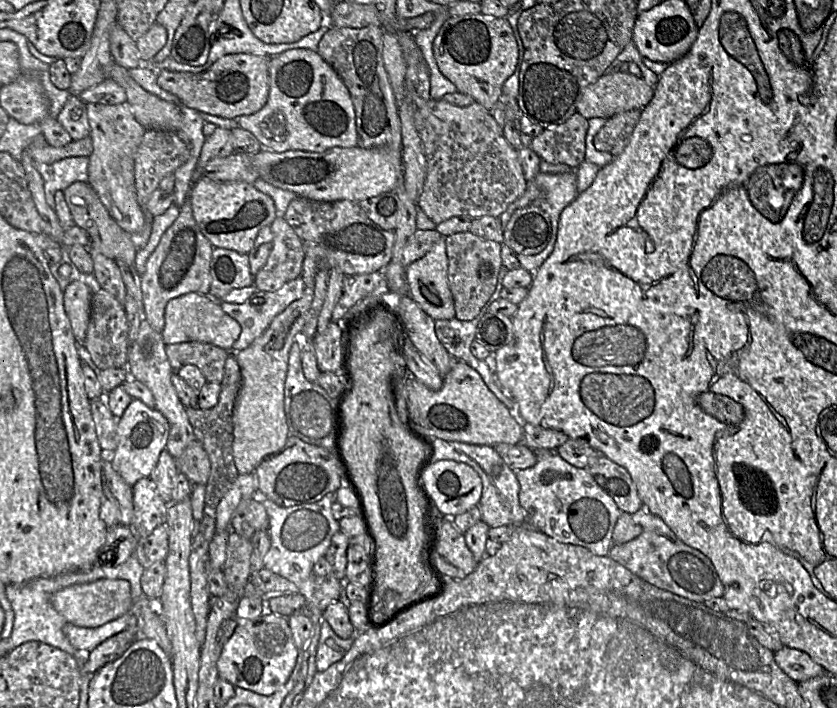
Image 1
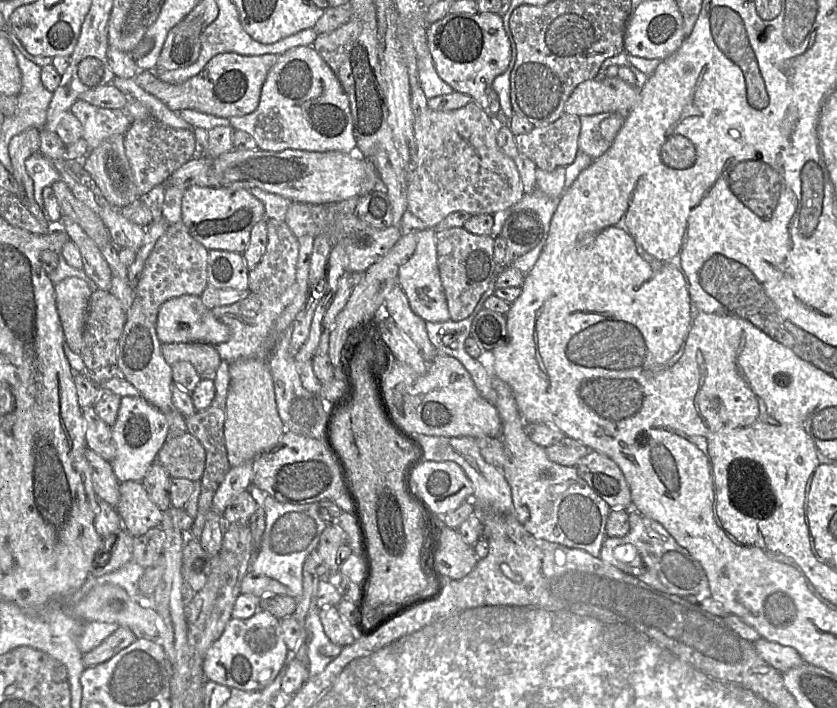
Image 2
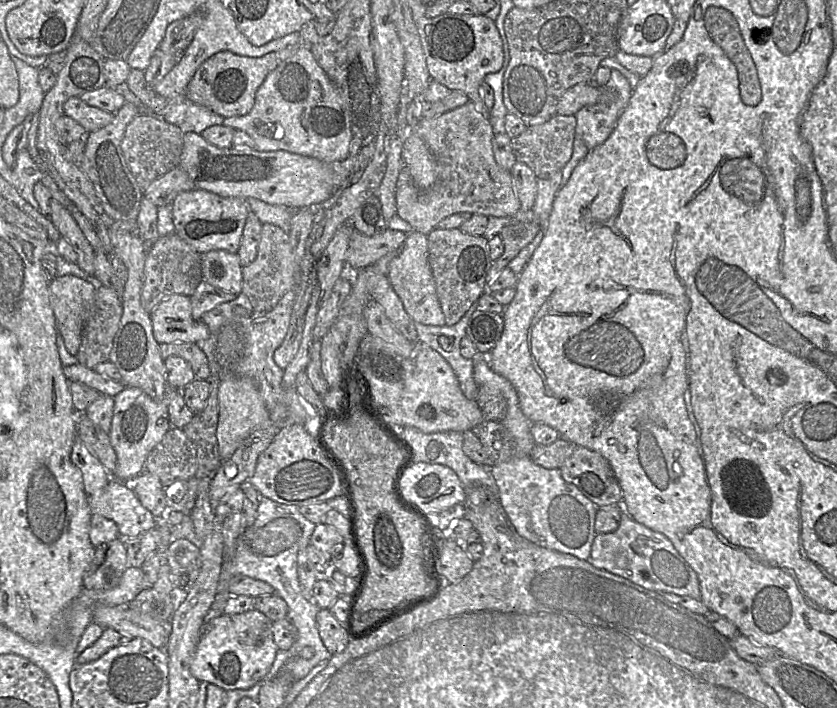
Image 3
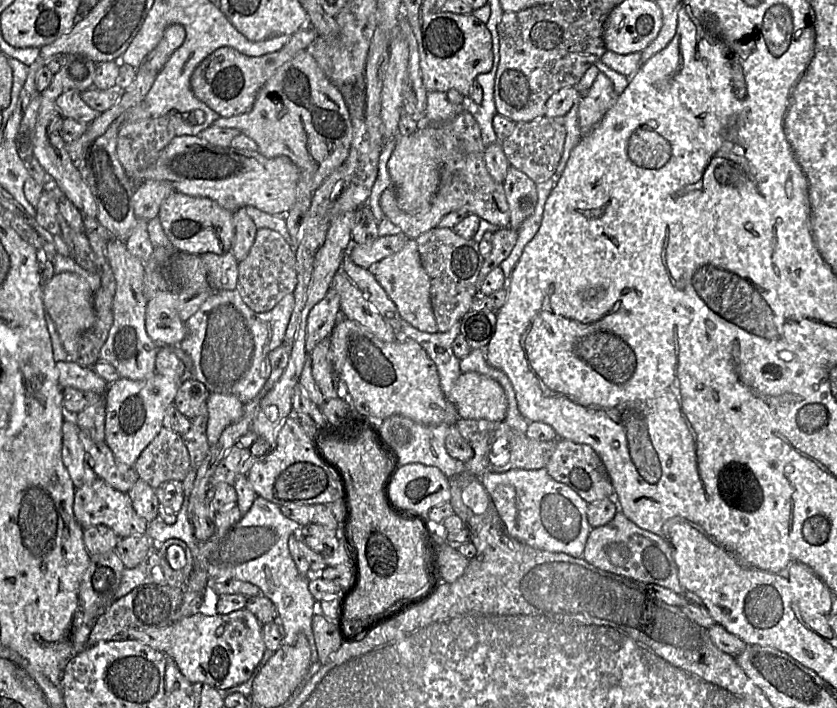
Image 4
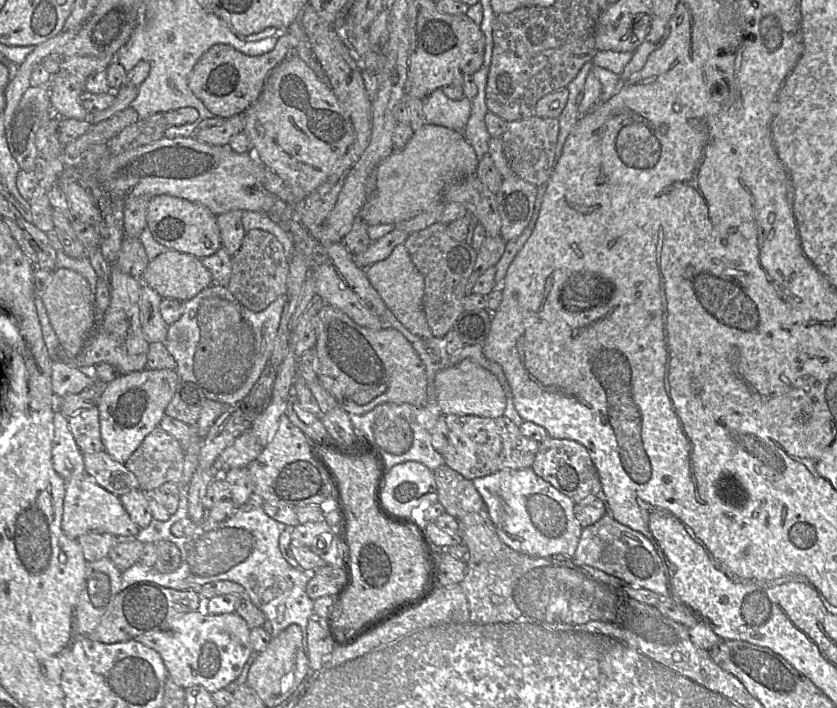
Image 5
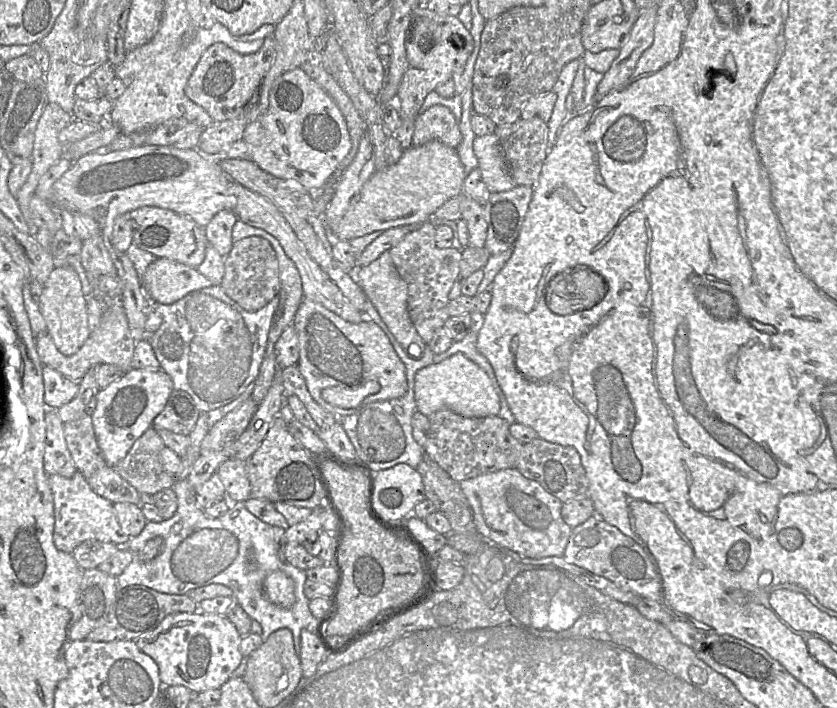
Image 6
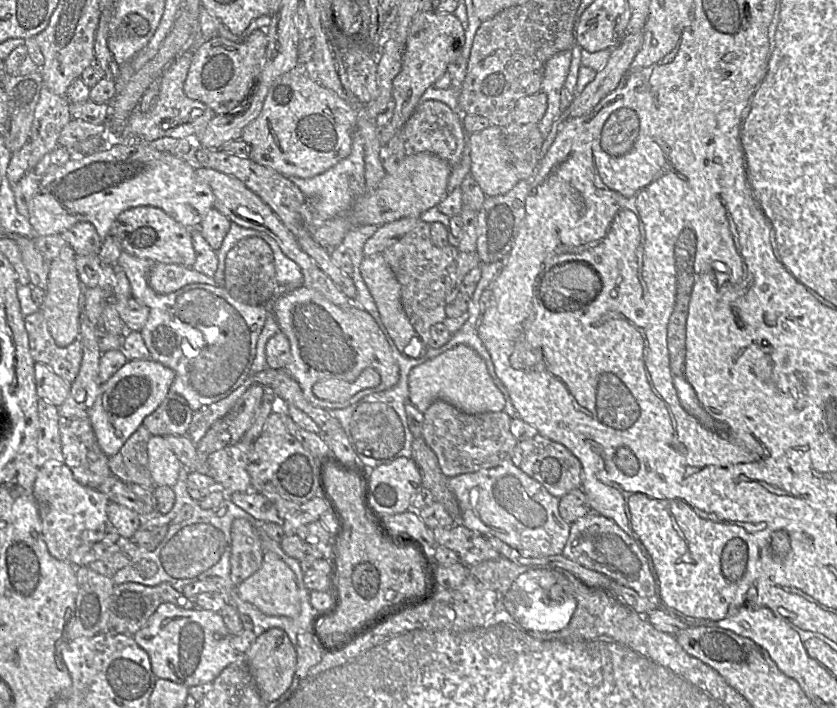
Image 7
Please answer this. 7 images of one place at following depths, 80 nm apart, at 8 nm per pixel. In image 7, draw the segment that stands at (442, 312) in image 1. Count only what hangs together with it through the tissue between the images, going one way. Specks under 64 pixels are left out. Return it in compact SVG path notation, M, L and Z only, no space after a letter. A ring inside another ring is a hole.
M382 254L364 257L359 266L367 286L396 347L402 351L412 337L418 337L401 302L401 286Z

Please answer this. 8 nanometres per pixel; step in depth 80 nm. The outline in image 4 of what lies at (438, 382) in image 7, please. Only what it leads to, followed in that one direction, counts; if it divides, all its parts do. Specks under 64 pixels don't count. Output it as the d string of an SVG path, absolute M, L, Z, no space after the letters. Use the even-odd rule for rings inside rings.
M477 372L461 373L457 378L449 399L457 408L460 418L504 421L507 413L507 399L501 385L494 379Z

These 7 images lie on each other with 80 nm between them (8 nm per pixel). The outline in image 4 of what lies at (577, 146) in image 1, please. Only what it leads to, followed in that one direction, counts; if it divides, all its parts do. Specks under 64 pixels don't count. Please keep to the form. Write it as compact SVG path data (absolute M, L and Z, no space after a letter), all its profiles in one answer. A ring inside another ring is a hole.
M540 117L529 122L516 123L512 134L499 141L509 165L525 173L536 184L551 178L561 160L567 131L565 118Z

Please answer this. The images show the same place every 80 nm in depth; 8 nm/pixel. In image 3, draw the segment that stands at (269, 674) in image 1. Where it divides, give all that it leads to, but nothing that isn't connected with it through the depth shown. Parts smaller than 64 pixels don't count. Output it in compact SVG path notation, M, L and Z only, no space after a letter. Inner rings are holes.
M249 610L241 614L221 614L209 618L202 631L193 655L190 671L200 682L213 683L225 690L249 689L263 681L279 651L272 632L273 621L257 610Z

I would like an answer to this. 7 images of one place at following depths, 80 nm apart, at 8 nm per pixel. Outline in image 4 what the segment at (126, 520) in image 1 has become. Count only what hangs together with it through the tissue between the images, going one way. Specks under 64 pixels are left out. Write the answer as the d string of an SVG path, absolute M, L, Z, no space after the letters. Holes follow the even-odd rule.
M71 416L62 425L61 458L76 488L90 484L98 477L88 463L79 438L79 428Z

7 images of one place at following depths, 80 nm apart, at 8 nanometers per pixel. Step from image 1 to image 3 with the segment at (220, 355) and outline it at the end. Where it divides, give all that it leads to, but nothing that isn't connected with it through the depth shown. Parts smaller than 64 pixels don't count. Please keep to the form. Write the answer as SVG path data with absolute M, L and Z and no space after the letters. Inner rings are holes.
M178 342L159 344L161 356L166 359L169 356L178 356L187 361L196 378L208 380L212 374L209 368L208 359L196 343Z

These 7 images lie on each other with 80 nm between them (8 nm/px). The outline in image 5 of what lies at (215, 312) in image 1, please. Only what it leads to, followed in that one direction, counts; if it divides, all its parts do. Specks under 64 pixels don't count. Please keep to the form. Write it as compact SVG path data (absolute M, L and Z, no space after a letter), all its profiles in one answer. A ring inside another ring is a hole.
M143 285L139 297L141 328L149 343L164 342L169 325L160 313L163 298L152 288Z

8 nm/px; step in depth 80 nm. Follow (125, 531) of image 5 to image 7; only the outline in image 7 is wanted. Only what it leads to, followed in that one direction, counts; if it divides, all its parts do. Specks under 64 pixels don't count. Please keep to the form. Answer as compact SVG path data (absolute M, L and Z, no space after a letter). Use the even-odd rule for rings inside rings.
M50 465L39 468L33 495L42 523L42 534L51 556L68 560L81 545L103 542L121 545L120 535L109 521L107 506L109 499L97 489L81 485L65 465Z

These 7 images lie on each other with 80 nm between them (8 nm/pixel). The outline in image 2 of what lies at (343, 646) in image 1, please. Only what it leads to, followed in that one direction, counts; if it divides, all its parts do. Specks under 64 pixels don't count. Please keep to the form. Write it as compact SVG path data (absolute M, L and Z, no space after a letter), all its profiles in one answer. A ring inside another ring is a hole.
M310 614L305 619L308 670L309 675L315 676L325 670L342 651L343 647L334 644L325 634L323 626L317 614Z

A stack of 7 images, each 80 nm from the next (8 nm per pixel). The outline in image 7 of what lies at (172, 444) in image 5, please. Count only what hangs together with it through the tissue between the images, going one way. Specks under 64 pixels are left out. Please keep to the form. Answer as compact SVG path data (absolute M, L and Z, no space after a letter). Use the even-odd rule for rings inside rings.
M141 425L128 438L120 451L109 457L109 468L112 474L128 485L141 485L154 489L147 451L151 437L150 431Z

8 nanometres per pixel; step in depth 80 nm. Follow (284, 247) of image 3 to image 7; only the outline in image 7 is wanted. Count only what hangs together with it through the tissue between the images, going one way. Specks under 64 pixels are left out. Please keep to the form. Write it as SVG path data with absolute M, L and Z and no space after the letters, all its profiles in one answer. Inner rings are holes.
M260 237L241 240L226 255L223 286L235 300L257 306L271 303L279 295L274 256L271 247Z

